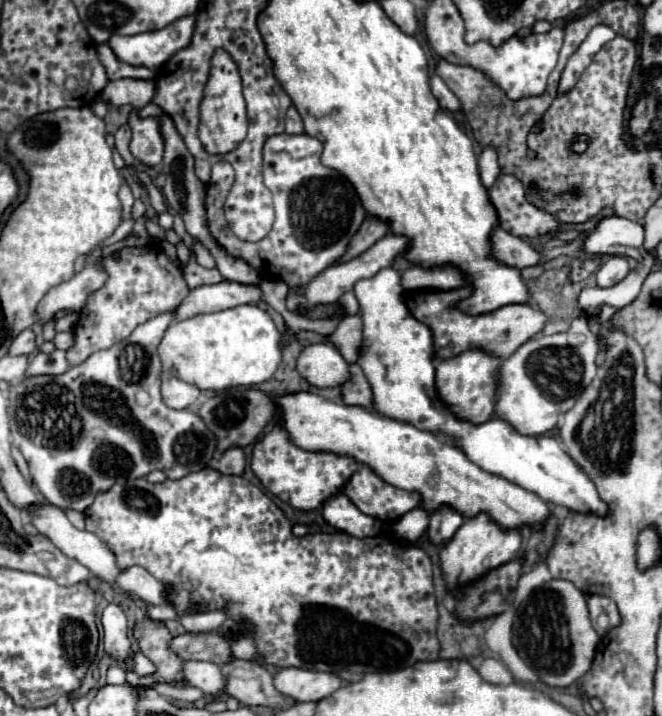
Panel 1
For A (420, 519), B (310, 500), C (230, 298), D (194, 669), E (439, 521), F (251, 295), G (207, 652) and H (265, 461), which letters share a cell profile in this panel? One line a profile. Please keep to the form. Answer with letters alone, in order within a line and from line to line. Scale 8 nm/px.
A
B H
C F
D
E
G

